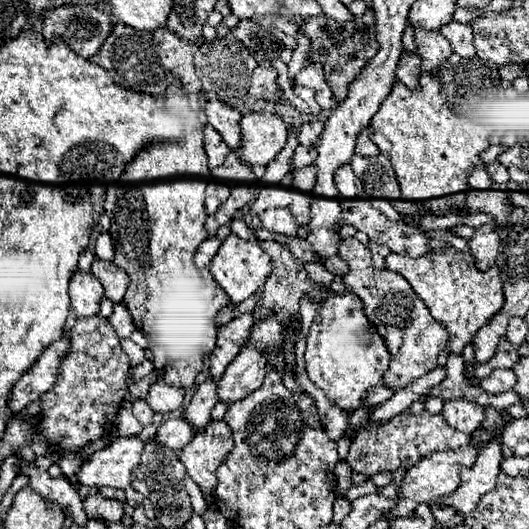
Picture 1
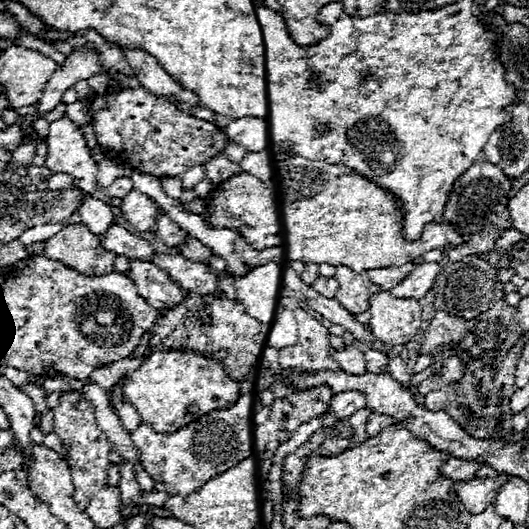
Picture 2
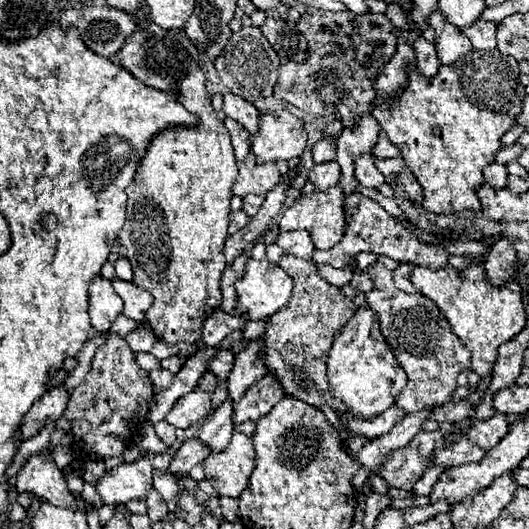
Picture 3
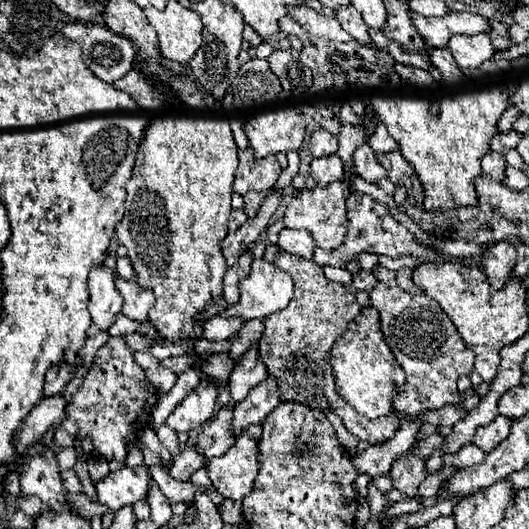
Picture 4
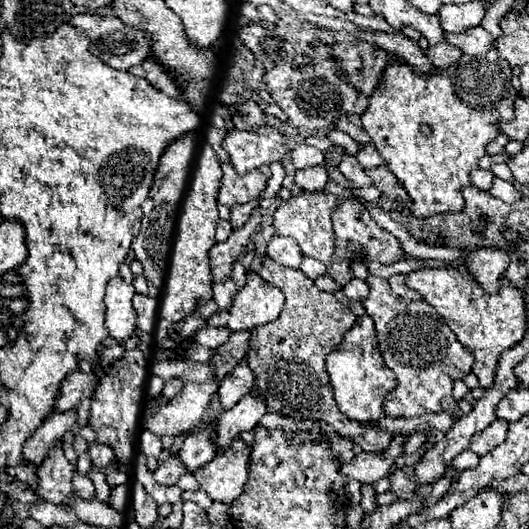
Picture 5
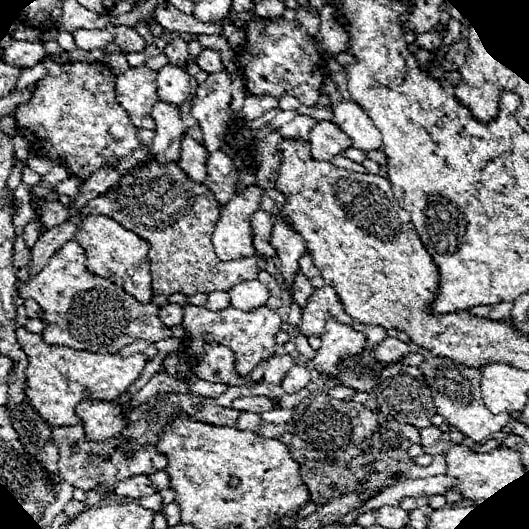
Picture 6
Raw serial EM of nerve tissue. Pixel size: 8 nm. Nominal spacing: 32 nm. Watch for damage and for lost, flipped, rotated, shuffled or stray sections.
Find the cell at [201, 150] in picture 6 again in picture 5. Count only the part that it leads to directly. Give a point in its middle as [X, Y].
[240, 382]

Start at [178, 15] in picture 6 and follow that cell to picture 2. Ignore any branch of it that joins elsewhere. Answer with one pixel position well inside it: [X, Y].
[36, 174]

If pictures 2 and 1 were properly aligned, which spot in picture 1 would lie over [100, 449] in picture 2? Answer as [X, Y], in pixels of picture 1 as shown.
[405, 423]

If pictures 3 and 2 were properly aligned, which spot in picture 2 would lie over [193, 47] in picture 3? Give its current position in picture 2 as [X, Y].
[489, 234]

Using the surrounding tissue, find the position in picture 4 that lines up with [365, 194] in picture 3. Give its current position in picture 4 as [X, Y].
[366, 192]

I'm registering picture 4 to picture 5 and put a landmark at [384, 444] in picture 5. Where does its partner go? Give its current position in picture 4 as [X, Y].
[389, 439]

